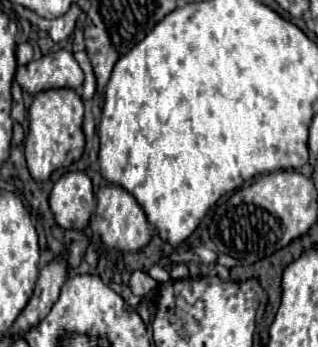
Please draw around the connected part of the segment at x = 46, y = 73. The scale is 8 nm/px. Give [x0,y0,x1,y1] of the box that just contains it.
[16,49,84,93]

